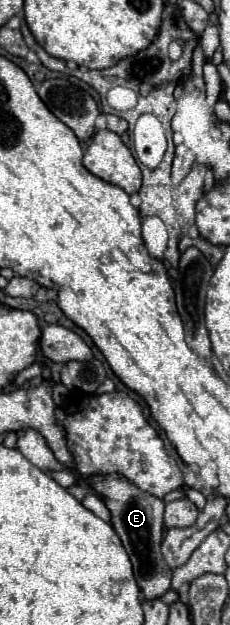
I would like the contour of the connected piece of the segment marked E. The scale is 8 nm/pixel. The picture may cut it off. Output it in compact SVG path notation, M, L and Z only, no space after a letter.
M92 476L92 478L88 478L88 484L92 484L92 488L104 496L106 506L112 512L112 526L118 532L118 536L132 560L134 576L136 576L136 582L138 582L140 590L144 592L144 596L148 600L152 600L152 598L158 598L164 592L168 592L170 582L172 582L172 570L168 570L168 566L164 564L162 554L160 554L164 502L158 500L156 496L146 496L146 492L138 492L138 488L134 488L134 484L126 484L126 480L118 480L118 476L114 476L114 480L106 480L106 484L102 484L102 480L94 480L94 476Z

